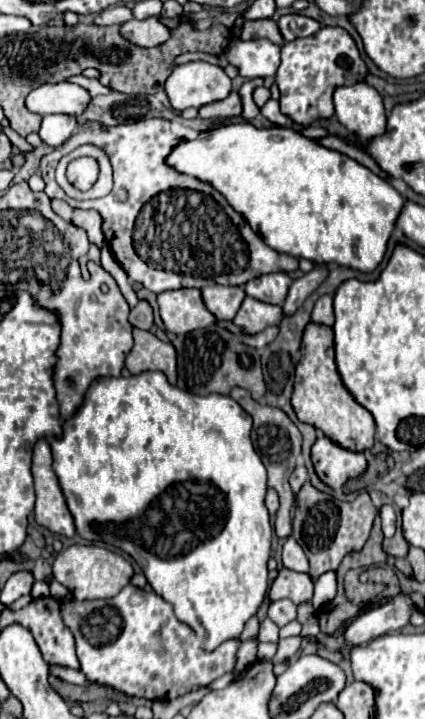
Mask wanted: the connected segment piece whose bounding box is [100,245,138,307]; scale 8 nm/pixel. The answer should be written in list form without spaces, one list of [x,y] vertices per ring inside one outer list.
[[[104,245],[104,247],[102,247],[100,263],[102,263],[102,267],[104,267],[104,269],[106,269],[114,279],[116,279],[116,283],[118,283],[118,287],[120,287],[122,295],[126,297],[128,305],[130,305],[130,307],[134,307],[134,305],[138,303],[138,297],[136,297],[134,289],[132,289],[132,287],[130,287],[130,283],[128,283],[126,271],[120,267],[120,263],[116,261],[116,257],[114,257],[114,253],[110,251],[110,247],[108,247],[108,245]]]

